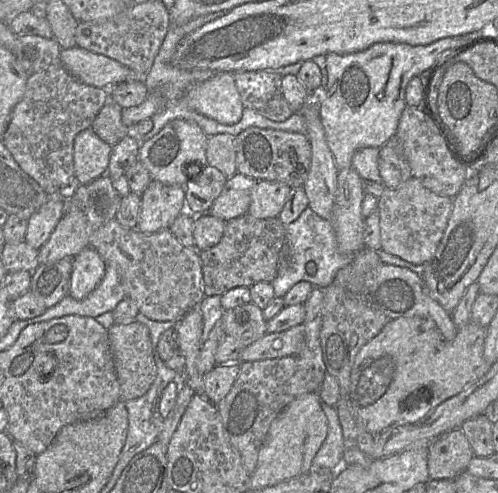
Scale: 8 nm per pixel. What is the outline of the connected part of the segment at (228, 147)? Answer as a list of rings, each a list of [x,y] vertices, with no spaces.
[[[222,133],[209,136],[207,140],[207,164],[218,169],[228,179],[237,173],[235,137]]]

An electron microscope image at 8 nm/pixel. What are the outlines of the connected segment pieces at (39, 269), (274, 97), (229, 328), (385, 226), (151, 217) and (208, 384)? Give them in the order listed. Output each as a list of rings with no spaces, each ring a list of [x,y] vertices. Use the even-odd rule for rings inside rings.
[[[74,257],[39,264],[31,272],[29,291],[45,308],[51,308],[69,295]]]
[[[278,71],[237,72],[233,77],[244,108],[275,122],[283,122],[294,114],[282,93]]]
[[[251,302],[225,310],[220,324],[225,335],[237,339],[242,347],[252,344],[267,333],[267,321],[262,310]]]
[[[413,177],[397,188],[384,187],[383,194],[378,198],[377,206],[380,214],[381,250],[414,265],[428,263],[434,257],[447,227],[452,210],[452,202],[453,198],[440,196],[430,191],[418,179]]]
[[[152,179],[140,198],[137,229],[143,233],[169,229],[174,220],[186,211],[185,188],[182,186],[166,185]]]
[[[241,362],[215,365],[202,377],[206,398],[217,405],[230,391],[239,375]]]

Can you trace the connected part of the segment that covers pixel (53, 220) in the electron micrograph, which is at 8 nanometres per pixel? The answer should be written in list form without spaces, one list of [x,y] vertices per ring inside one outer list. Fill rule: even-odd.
[[[51,196],[29,219],[25,242],[39,250],[47,242],[58,222],[65,213],[65,201]]]

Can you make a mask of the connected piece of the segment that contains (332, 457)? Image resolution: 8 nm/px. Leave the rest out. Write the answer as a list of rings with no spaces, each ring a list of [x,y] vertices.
[[[320,400],[320,406],[327,419],[327,436],[315,454],[312,468],[333,470],[343,457],[344,439],[335,407]]]

